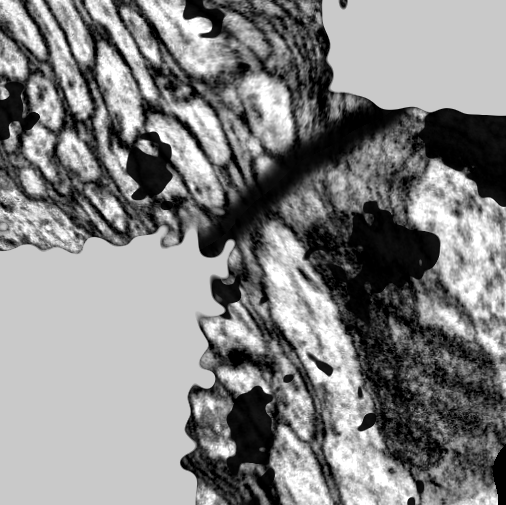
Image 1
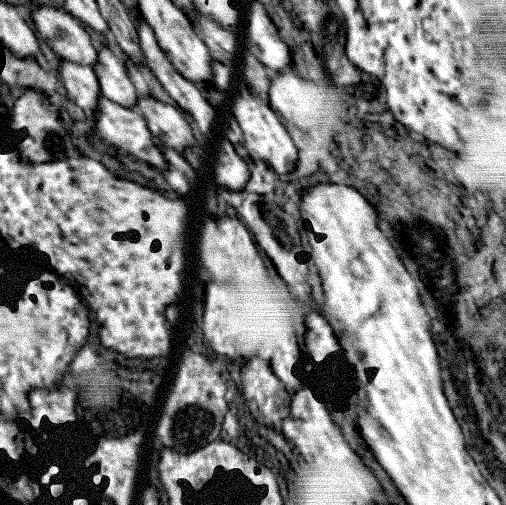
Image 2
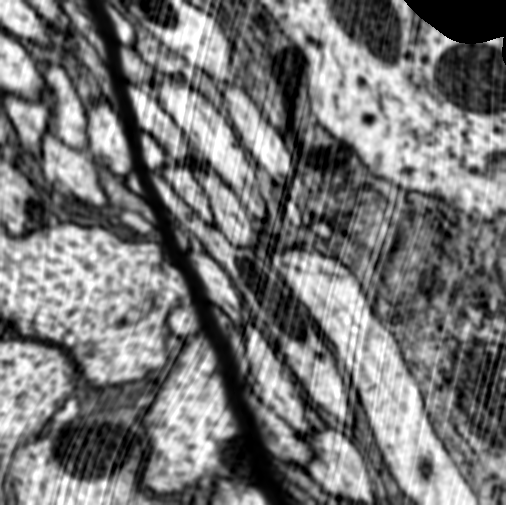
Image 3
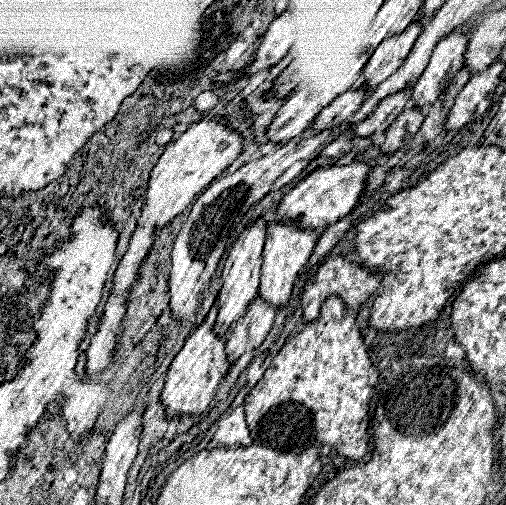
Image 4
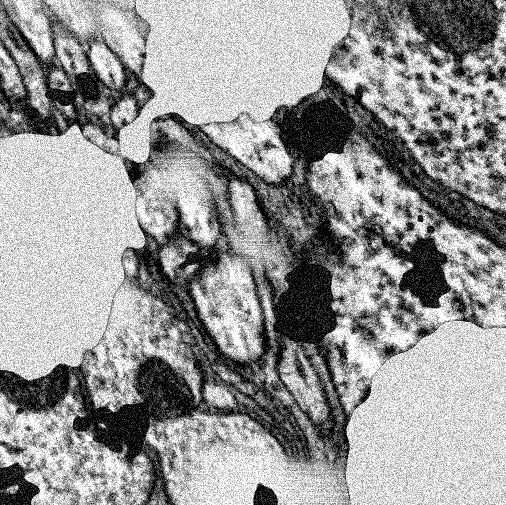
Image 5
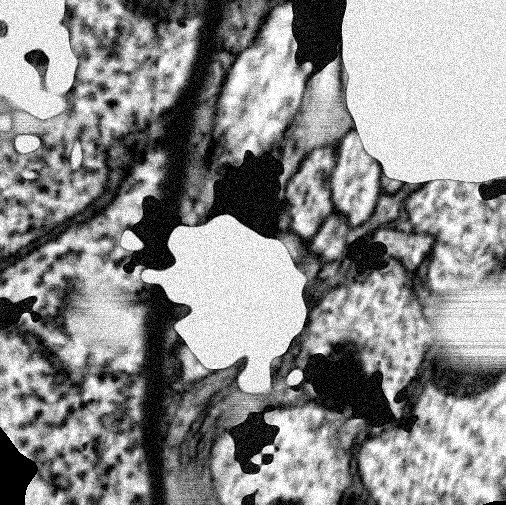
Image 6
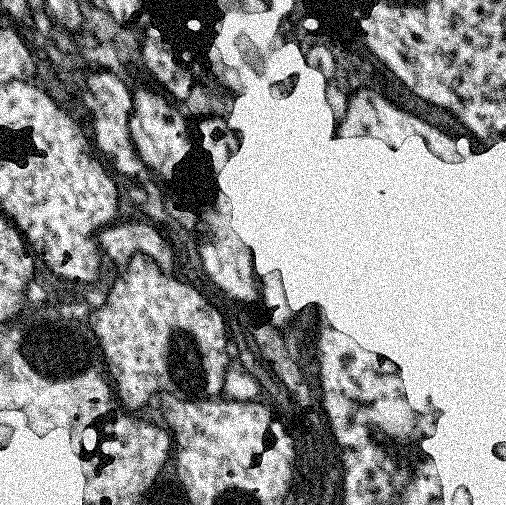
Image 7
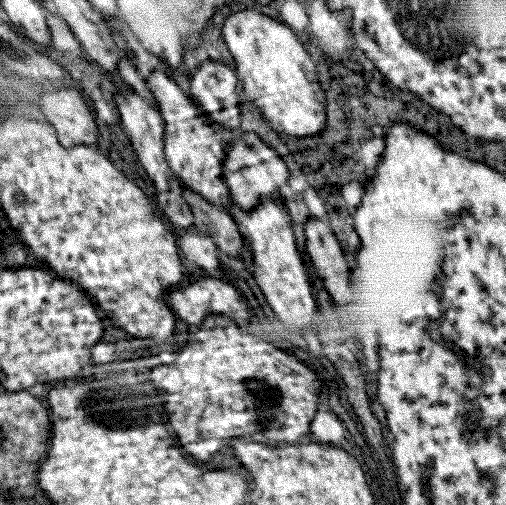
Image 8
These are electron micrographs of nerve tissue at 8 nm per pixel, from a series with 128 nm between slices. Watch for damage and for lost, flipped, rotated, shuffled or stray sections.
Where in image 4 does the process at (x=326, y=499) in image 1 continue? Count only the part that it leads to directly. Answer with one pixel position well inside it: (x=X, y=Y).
(x=196, y=372)

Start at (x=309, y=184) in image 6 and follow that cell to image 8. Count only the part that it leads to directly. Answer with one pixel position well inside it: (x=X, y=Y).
(x=254, y=170)

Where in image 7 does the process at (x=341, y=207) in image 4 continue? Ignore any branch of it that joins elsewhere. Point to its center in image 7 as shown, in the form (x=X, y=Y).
(x=112, y=129)

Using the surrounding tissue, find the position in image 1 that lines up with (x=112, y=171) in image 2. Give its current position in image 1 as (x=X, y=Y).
(x=19, y=176)

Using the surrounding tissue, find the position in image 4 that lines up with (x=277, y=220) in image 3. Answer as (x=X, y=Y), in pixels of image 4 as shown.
(x=212, y=133)

